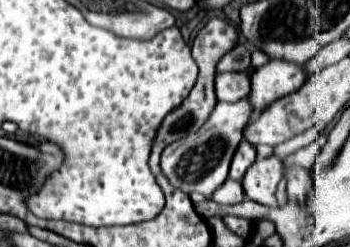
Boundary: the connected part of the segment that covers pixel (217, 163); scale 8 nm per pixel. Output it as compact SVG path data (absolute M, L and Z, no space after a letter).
M248 98L234 104L218 102L208 122L204 124L202 132L194 136L186 136L174 144L168 144L168 148L162 152L160 168L168 178L168 182L186 194L198 192L206 198L212 198L214 190L222 186L222 182L228 178L230 160L242 140L242 128L248 124L250 114L252 114L252 106Z

